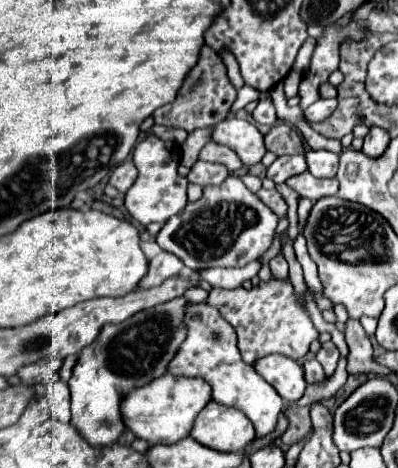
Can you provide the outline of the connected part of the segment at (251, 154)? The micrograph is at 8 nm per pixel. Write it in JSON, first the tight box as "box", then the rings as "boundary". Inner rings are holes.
{"box":[210,117,266,165],"boundary":[[[228,117],[212,127],[210,139],[220,145],[230,147],[244,165],[256,165],[266,153],[262,133],[248,121],[238,117]]]}

